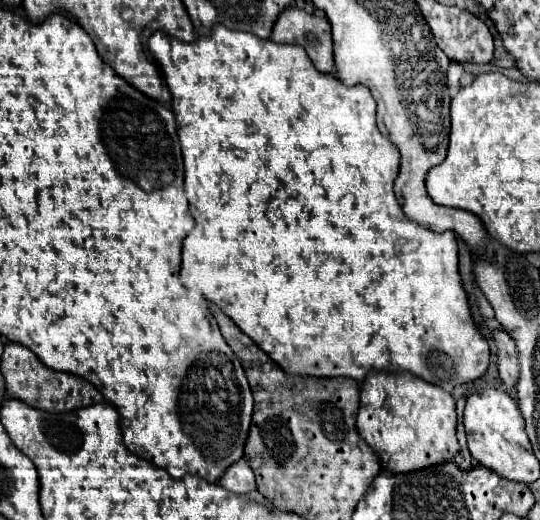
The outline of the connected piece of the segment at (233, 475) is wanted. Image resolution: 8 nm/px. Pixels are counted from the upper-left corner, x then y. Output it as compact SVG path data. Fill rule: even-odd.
M239 459L223 473L223 477L219 479L219 485L233 493L249 493L255 489L253 469L247 465L245 459Z

